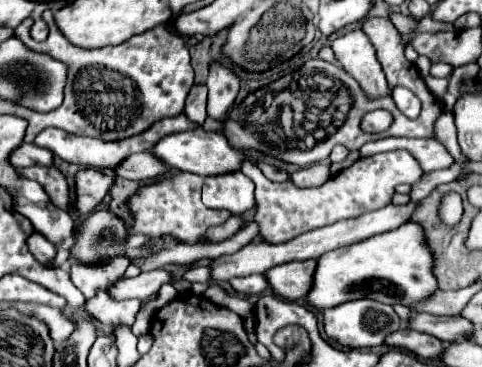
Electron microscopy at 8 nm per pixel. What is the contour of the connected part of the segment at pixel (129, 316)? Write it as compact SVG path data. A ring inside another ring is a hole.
M99 290L91 300L87 300L85 312L101 324L131 326L139 308L141 302L137 300L113 300L107 290Z

